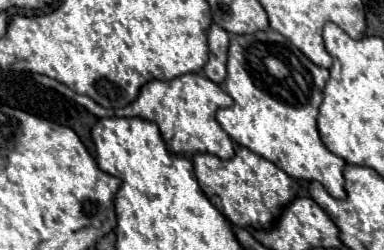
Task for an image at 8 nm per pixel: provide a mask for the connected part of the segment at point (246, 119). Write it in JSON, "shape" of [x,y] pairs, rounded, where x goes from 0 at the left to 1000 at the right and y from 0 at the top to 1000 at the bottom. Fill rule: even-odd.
{"shape":[[[708,116],[667,124],[656,140],[599,140],[589,244],[594,300],[578,340],[609,396],[609,420],[573,436],[563,476],[620,580],[719,652],[755,708],[828,724],[865,788],[896,796],[891,668],[901,652],[844,588],[823,524],[823,460],[839,412],[839,356],[854,324],[854,276],[818,260],[792,220],[776,228],[776,212],[771,188],[750,188],[734,140]],[[719,220],[734,220],[734,268],[708,284],[688,236]],[[740,220],[766,220],[771,268],[766,252],[750,252],[750,236],[740,252]]]}

